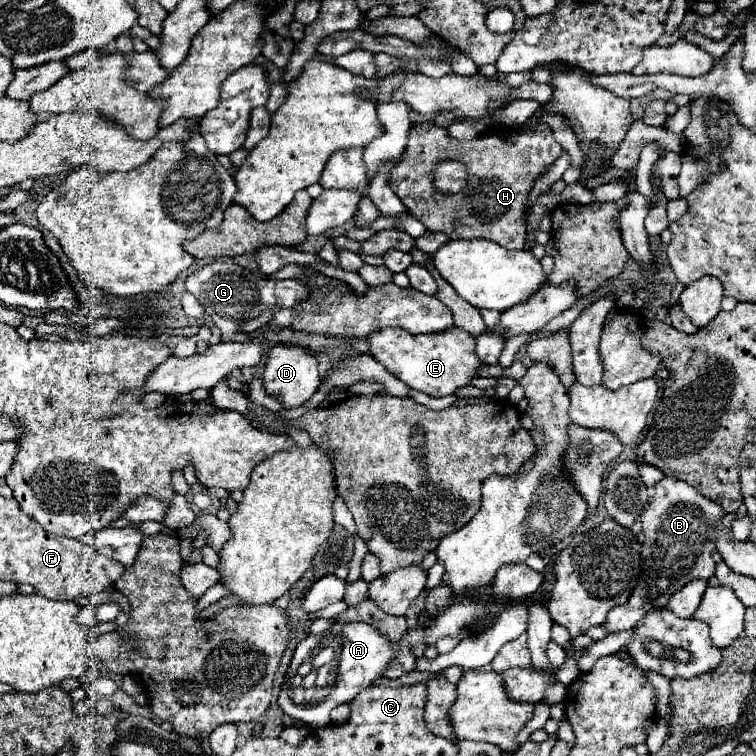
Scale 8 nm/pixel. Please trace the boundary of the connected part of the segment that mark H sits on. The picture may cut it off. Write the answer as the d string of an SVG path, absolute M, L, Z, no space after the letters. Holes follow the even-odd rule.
M419 123L413 125L409 133L409 143L405 149L405 155L397 163L397 167L391 171L391 189L401 199L405 209L419 219L429 231L441 231L449 239L489 239L505 249L519 251L525 247L527 239L527 227L525 227L525 211L527 211L527 197L529 191L541 175L549 171L549 167L555 163L555 159L561 153L561 145L555 143L551 135L551 127L547 125L533 125L527 131L521 131L517 139L505 137L503 131L487 133L469 141L457 141L447 135L445 129L433 125L433 123ZM439 161L459 161L467 165L467 185L459 193L441 193L433 187L433 169Z

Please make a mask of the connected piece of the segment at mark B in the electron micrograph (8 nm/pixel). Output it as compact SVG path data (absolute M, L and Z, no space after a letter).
M665 475L655 485L655 497L651 505L641 515L645 541L641 545L641 577L639 583L625 605L613 607L605 619L607 633L633 629L641 617L653 607L663 607L669 597L683 589L695 579L711 579L715 571L715 561L711 553L715 551L715 521L723 517L723 509L705 499L689 483L683 483L677 477Z

